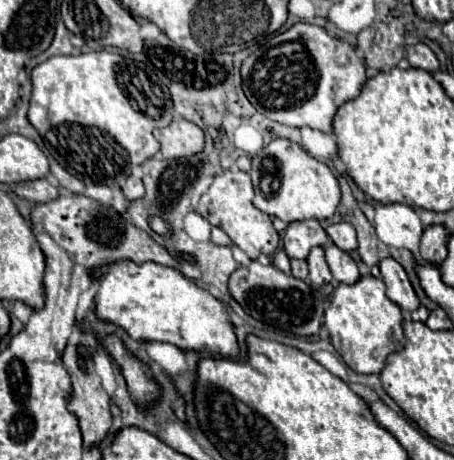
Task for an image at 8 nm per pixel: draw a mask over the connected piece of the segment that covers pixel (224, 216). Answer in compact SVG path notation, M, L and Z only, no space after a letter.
M224 170L214 176L212 186L202 194L196 212L202 218L206 218L212 226L222 228L232 238L232 242L248 254L248 258L256 260L260 254L272 256L278 248L280 236L272 226L270 216L254 208L252 200L254 200L254 188L250 184L250 176L242 170Z

